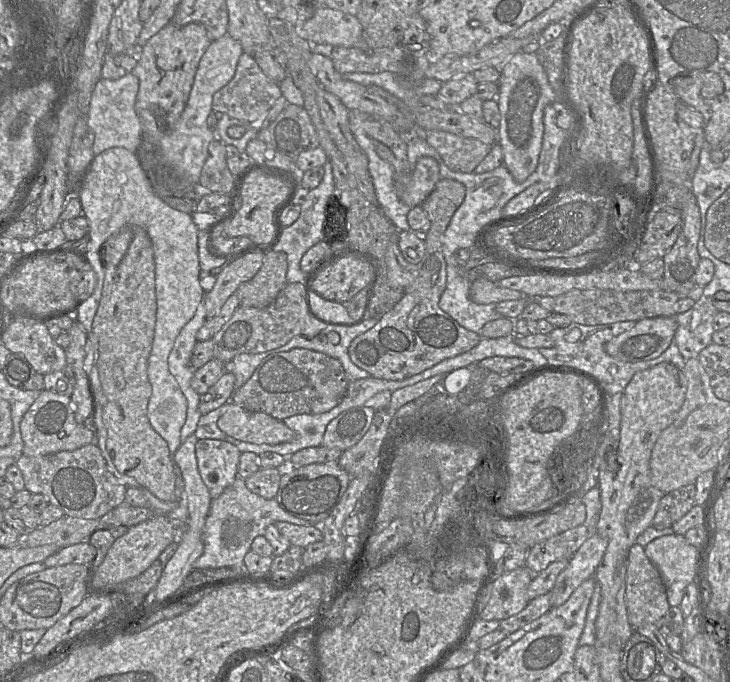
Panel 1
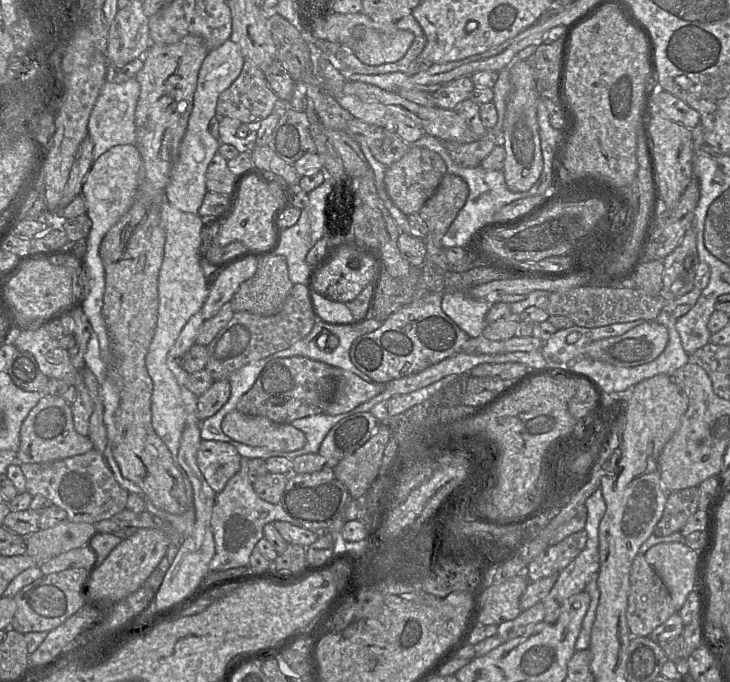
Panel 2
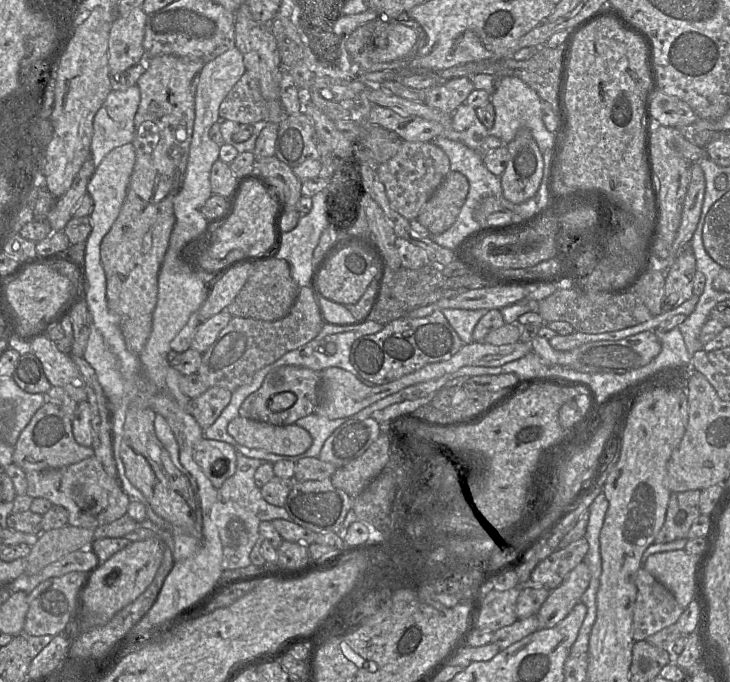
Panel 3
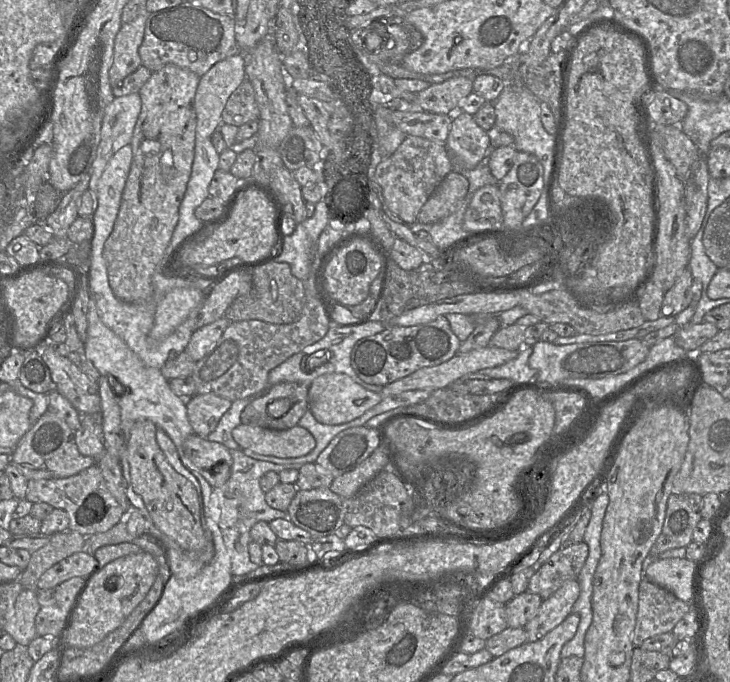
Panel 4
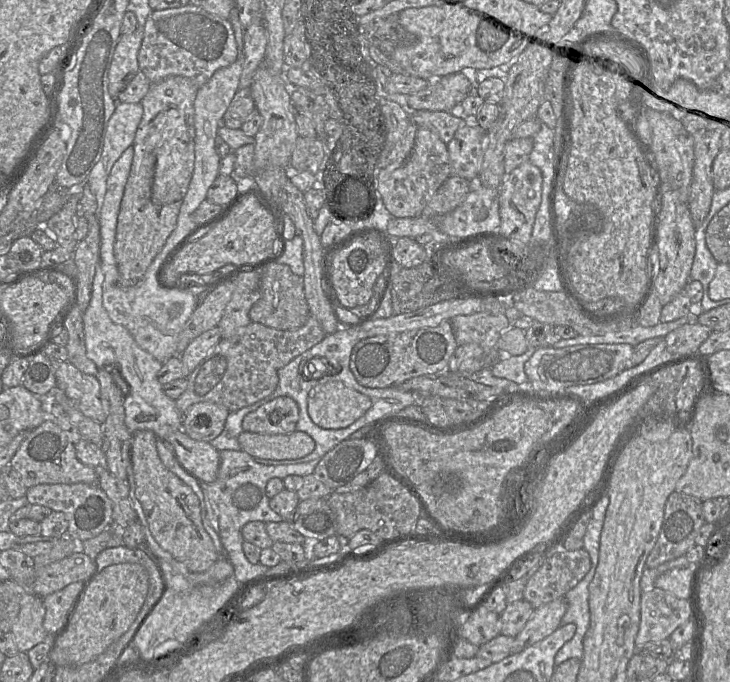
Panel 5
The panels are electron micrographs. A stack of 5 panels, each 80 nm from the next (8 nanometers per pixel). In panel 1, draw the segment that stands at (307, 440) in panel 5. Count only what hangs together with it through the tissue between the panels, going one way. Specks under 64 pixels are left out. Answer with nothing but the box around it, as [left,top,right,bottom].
[218,401,296,444]

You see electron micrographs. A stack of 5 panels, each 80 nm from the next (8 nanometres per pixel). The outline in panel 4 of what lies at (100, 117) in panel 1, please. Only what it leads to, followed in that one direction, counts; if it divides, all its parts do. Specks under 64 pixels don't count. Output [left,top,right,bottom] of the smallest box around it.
[89,93,142,212]

